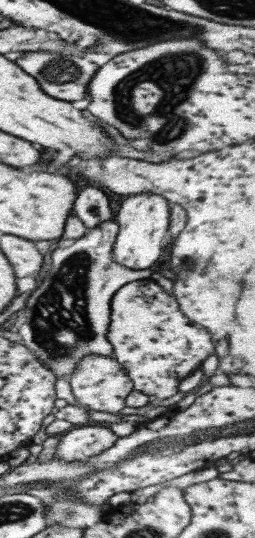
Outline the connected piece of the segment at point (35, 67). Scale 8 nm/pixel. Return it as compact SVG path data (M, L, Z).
M23 52L23 57L16 59L16 64L21 67L27 75L32 75L41 86L41 89L55 99L61 99L69 102L79 101L79 99L88 98L88 83L98 70L98 66L83 58L81 55L59 55L55 52Z

